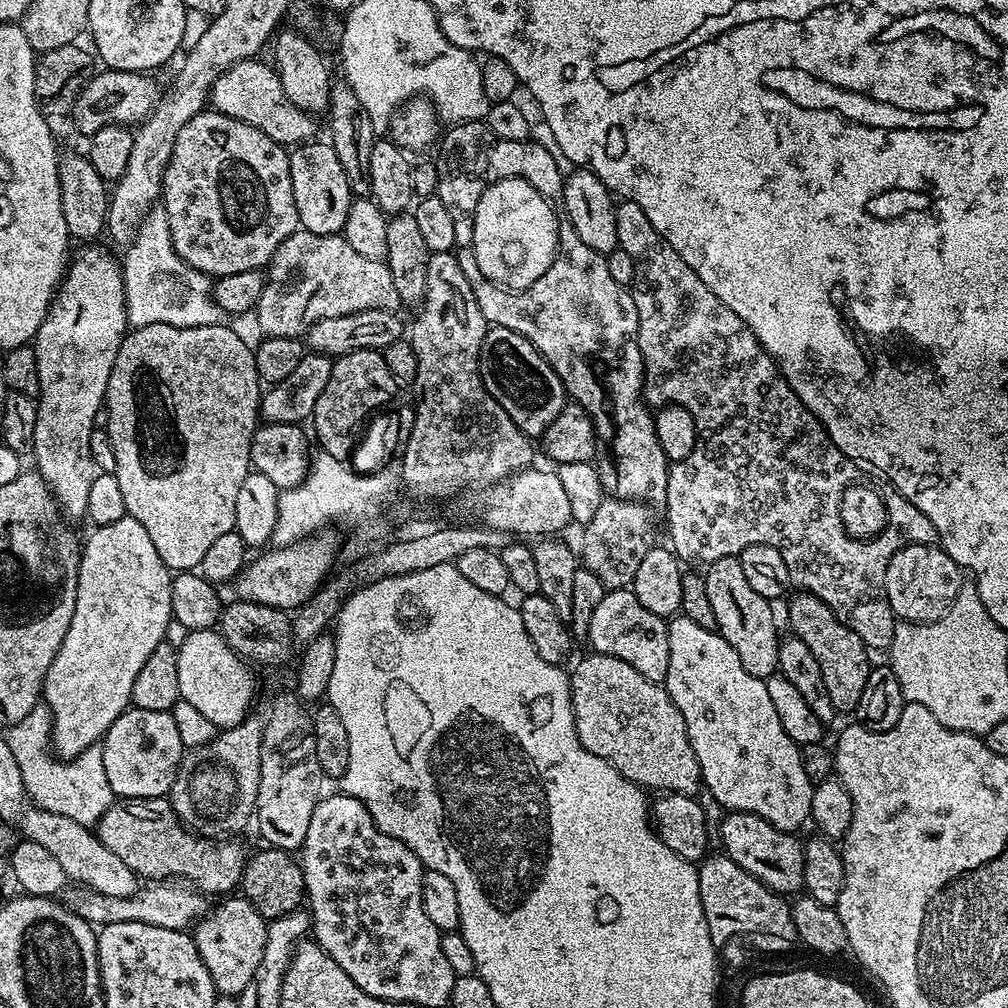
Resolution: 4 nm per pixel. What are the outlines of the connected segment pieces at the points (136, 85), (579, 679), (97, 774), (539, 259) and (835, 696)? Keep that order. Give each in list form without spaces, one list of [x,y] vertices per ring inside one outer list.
[[[97,71],[84,85],[80,96],[72,105],[70,119],[76,123],[77,130],[84,138],[91,138],[95,132],[111,124],[139,126],[160,100],[162,88],[156,85],[154,77],[155,75],[143,72]]]
[[[588,654],[588,657],[585,660],[580,660],[576,664],[576,669],[571,669],[570,672],[570,683],[572,686],[572,709],[574,710],[574,726],[576,727],[576,733],[578,734],[578,738],[580,739],[580,745],[584,747],[586,750],[590,750],[590,754],[598,754],[598,758],[602,758],[606,763],[610,766],[614,766],[614,770],[618,770],[618,774],[622,774],[625,776],[630,782],[634,782],[639,788],[643,788],[645,790],[651,790],[653,788],[653,793],[656,794],[667,794],[670,792],[677,792],[682,796],[686,796],[692,793],[695,793],[695,788],[698,789],[702,784],[702,777],[700,775],[700,767],[698,766],[698,758],[694,754],[694,750],[690,746],[690,738],[688,737],[688,731],[686,730],[686,722],[682,718],[682,714],[678,710],[678,706],[674,706],[674,702],[670,698],[670,694],[665,690],[663,683],[651,680],[650,678],[646,678],[642,674],[638,674],[638,670],[634,670],[634,666],[630,666],[630,662],[622,662],[622,658],[614,658],[613,656],[601,656],[599,654]]]
[[[41,702],[34,710],[30,710],[30,714],[26,714],[26,718],[7,729],[10,754],[14,754],[18,770],[22,770],[24,791],[37,808],[74,818],[74,822],[79,824],[94,826],[114,803],[110,782],[106,779],[106,766],[102,766],[102,750],[99,746],[93,746],[82,750],[82,754],[73,760],[61,762],[54,758],[48,745],[51,726],[52,715],[48,712],[47,704]]]
[[[520,176],[500,179],[480,193],[472,227],[472,249],[478,268],[489,283],[509,291],[524,291],[537,281],[556,259],[560,243],[560,218],[543,196],[545,195],[541,189]]]
[[[800,592],[788,604],[788,624],[791,635],[802,638],[806,646],[810,646],[810,654],[818,658],[818,667],[822,669],[822,682],[826,682],[826,691],[830,694],[830,702],[836,707],[837,713],[855,713],[858,702],[862,698],[862,690],[866,690],[866,678],[870,671],[868,656],[870,650],[822,602],[817,596],[812,596],[809,592]]]

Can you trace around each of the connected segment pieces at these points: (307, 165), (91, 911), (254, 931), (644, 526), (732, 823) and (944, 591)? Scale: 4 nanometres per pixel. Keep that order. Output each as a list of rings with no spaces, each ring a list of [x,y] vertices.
[[[316,143],[298,144],[289,151],[290,186],[294,186],[294,206],[298,206],[298,218],[303,231],[335,236],[344,231],[354,193],[346,178],[346,170],[342,170],[342,162],[338,162],[338,154],[334,154],[331,143]]]
[[[152,882],[126,898],[110,898],[110,894],[79,891],[69,894],[67,907],[93,926],[103,926],[110,922],[146,922],[150,926],[183,932],[191,929],[210,908],[209,897],[187,882]]]
[[[243,896],[227,897],[216,910],[205,915],[196,925],[192,934],[199,954],[214,979],[219,995],[239,997],[242,990],[253,980],[262,953],[266,946],[268,922],[262,918],[253,904]]]
[[[606,498],[602,506],[598,506],[594,518],[590,518],[590,522],[583,525],[584,541],[581,542],[580,548],[578,547],[583,567],[598,574],[605,589],[628,588],[642,558],[650,554],[654,540],[652,540],[652,516],[648,512],[651,512],[649,505],[642,504],[638,500]]]
[[[729,811],[720,824],[720,844],[723,855],[729,856],[742,870],[749,872],[772,892],[799,893],[804,888],[804,861],[806,851],[800,845],[799,835],[778,830],[761,816],[749,812]]]
[[[935,543],[913,544],[900,548],[886,566],[886,594],[892,613],[899,621],[912,624],[932,624],[948,612],[964,586],[963,571]]]

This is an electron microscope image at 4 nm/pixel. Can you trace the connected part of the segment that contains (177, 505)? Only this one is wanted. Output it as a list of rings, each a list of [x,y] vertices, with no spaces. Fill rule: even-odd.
[[[227,323],[211,324],[210,326],[194,326],[193,328],[175,328],[174,326],[166,326],[165,324],[155,324],[154,326],[142,326],[141,328],[132,328],[125,335],[122,346],[118,350],[118,358],[114,358],[114,370],[110,370],[110,382],[106,386],[106,394],[104,402],[106,405],[106,416],[108,412],[108,421],[106,427],[110,434],[110,442],[114,446],[114,458],[116,459],[116,477],[118,478],[118,487],[122,490],[122,499],[126,501],[126,510],[128,515],[133,516],[138,522],[142,522],[142,526],[146,526],[146,534],[150,534],[150,542],[154,542],[154,550],[158,550],[158,558],[162,558],[162,562],[173,573],[186,572],[189,570],[199,569],[202,558],[206,554],[206,550],[221,534],[233,531],[236,527],[236,519],[234,518],[234,506],[238,503],[238,490],[242,490],[242,482],[246,478],[246,474],[252,468],[252,459],[250,458],[250,446],[252,445],[252,435],[255,434],[258,427],[258,417],[260,416],[260,397],[262,395],[262,381],[258,370],[256,369],[256,354],[253,345],[247,344],[238,333],[232,328],[227,328]]]

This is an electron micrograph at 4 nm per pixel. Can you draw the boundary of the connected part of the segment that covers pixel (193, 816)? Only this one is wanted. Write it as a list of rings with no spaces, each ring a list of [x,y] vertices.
[[[250,714],[238,726],[217,731],[216,737],[197,748],[185,751],[180,759],[180,769],[172,783],[170,803],[177,818],[185,828],[196,833],[200,838],[220,838],[225,834],[240,834],[253,819],[258,798],[258,778],[262,770],[262,738],[264,720]]]

